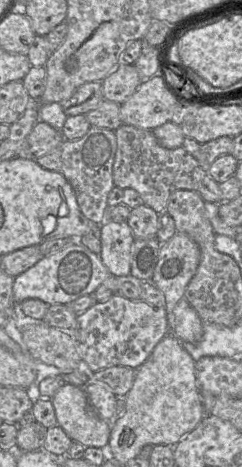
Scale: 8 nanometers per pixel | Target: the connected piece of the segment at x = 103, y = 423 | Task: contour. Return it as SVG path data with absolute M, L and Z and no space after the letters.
M64 383L51 400L57 425L73 442L97 448L109 442L112 422L99 417L83 387Z

